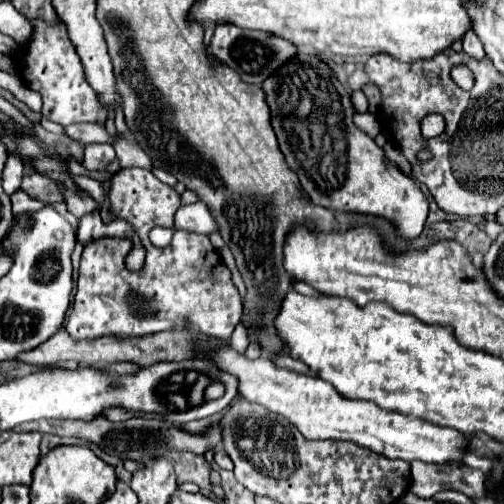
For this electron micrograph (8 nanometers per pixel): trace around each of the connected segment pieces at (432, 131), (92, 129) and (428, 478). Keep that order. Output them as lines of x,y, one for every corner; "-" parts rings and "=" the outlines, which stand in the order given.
429,114
421,121
421,133
426,139
439,136
444,130
445,122
440,114
=
71,124
65,128
65,134
83,146
95,144
95,142
111,142
113,138
107,134
107,130
99,124
=
411,462
411,492
419,498
431,498
439,490
459,490
469,498
485,498
485,474
467,464
463,466
431,466
427,462

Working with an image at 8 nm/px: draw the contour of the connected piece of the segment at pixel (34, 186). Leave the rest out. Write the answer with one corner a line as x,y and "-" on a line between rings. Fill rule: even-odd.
25,174
23,178
23,184
21,184
21,190
25,194
29,194
31,198
35,200
41,200
43,204
55,204
55,202
61,202
61,190
55,182
47,180
45,176
41,174

